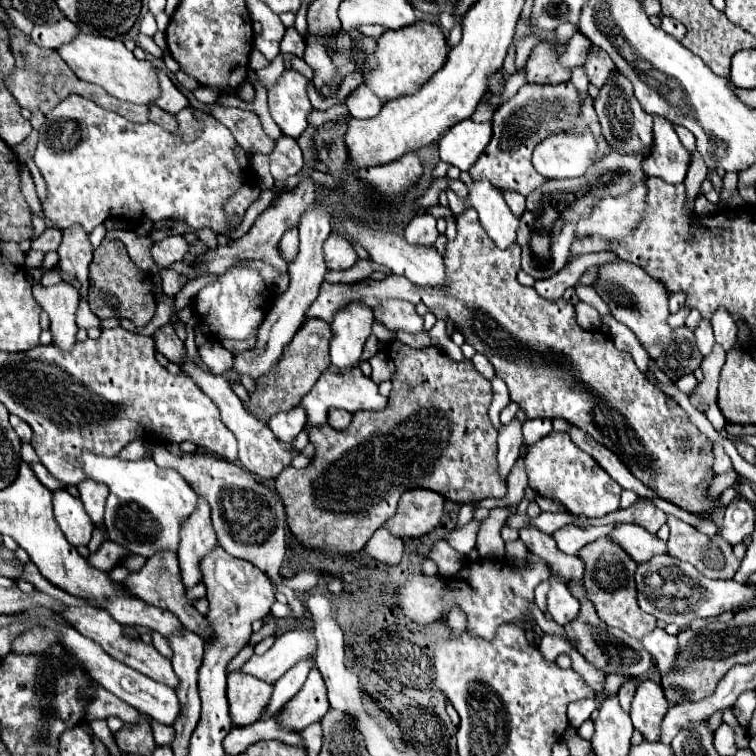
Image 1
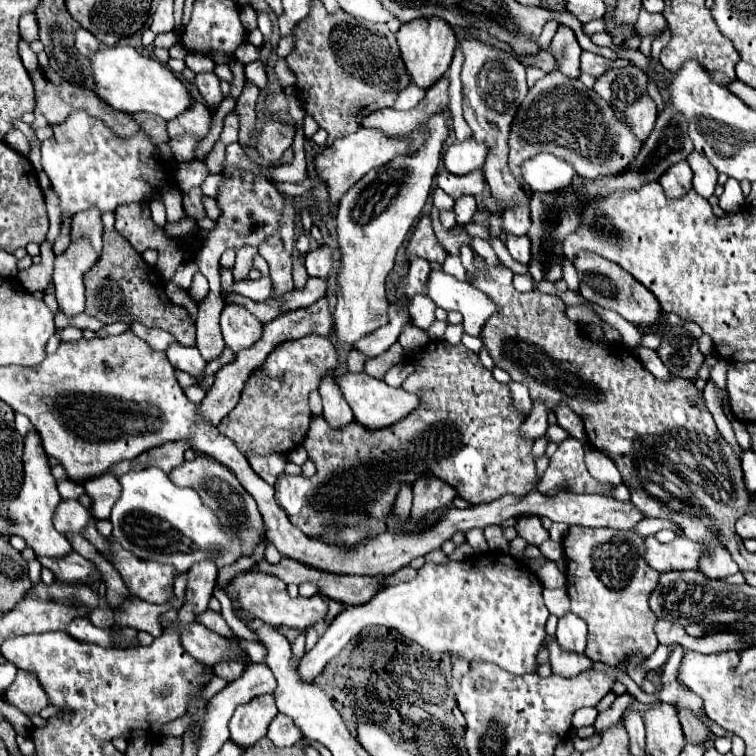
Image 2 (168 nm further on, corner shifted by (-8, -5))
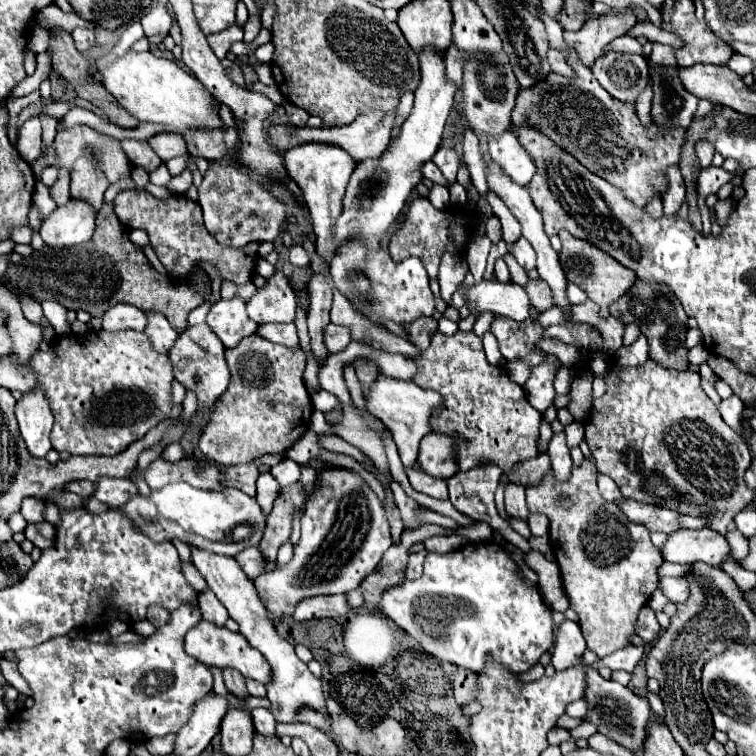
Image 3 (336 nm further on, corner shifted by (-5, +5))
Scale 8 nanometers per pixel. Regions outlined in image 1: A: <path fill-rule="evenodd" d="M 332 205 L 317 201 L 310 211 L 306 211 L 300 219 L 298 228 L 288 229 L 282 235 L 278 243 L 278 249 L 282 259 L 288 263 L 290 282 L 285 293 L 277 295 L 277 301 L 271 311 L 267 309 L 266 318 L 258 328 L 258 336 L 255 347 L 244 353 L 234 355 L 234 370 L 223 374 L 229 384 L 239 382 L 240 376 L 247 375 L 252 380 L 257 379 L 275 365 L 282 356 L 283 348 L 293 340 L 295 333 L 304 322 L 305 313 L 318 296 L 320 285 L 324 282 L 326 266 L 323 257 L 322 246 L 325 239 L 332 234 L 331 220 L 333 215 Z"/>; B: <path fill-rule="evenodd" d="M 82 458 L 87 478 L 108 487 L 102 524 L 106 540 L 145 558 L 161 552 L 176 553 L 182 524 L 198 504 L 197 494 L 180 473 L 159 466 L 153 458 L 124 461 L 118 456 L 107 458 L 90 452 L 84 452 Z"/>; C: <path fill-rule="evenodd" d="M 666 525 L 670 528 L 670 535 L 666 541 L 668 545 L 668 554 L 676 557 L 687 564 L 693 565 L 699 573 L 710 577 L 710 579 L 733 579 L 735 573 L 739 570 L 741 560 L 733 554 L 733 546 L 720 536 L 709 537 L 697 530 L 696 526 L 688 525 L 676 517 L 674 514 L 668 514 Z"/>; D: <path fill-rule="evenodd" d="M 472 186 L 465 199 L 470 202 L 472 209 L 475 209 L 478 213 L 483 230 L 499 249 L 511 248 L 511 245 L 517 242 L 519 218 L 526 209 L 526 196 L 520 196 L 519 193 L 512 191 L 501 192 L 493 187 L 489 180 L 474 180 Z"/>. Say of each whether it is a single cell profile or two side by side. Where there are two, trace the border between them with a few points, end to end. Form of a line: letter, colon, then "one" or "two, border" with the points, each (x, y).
A: two, border (298, 228), (297, 254), (288, 264)
B: one
C: one
D: two, border (503, 192), (504, 202), (509, 210), (518, 218)

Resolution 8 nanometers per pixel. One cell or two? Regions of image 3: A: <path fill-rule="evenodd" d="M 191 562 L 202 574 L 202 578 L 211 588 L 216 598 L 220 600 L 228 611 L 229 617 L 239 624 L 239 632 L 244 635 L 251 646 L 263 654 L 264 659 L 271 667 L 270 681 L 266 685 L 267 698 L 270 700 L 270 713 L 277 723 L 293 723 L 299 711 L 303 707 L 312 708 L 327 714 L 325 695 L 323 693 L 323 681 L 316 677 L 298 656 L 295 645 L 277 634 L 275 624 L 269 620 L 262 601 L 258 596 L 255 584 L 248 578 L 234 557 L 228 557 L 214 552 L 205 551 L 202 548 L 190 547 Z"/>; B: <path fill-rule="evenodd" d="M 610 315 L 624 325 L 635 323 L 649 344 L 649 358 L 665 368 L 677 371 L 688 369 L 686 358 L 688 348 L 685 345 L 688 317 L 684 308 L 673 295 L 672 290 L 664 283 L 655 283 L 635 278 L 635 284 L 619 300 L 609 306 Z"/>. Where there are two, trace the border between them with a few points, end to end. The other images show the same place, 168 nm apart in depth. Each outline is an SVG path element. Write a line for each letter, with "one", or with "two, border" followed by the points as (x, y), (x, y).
A: one
B: one

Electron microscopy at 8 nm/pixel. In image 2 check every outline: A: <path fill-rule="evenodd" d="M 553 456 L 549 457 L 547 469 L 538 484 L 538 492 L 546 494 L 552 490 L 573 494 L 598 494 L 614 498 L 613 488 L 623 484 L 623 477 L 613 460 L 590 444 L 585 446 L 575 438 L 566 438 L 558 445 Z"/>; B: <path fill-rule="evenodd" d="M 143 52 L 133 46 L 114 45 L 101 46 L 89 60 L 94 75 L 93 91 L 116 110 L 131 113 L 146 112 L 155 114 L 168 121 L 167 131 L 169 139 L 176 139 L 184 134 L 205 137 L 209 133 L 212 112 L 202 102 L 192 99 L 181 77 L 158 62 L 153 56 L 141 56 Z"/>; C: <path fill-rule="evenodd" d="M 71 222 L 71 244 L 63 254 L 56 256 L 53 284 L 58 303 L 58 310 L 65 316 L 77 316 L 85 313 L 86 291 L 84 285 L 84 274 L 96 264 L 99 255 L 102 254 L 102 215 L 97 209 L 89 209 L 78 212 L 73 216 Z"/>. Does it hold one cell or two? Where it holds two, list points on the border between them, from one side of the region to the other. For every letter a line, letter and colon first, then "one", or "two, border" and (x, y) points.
A: two, border (584, 446), (583, 459), (588, 471), (596, 479), (604, 483), (611, 483), (614, 486)
B: two, border (192, 99), (185, 109), (167, 120)
C: two, border (71, 241), (85, 238), (98, 255)

